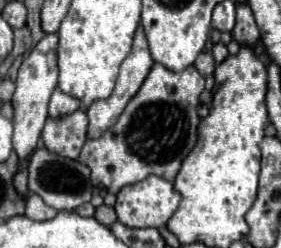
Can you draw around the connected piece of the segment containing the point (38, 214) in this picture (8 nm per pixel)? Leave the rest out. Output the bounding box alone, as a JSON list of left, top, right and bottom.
[26,195,58,221]

